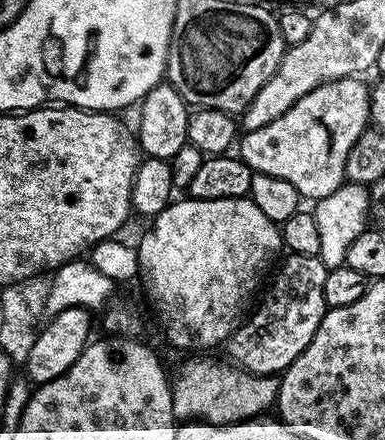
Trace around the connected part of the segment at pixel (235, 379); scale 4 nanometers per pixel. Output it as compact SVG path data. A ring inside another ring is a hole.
M193 360L172 381L173 415L178 421L201 421L210 424L249 422L274 407L277 399L277 376L257 376L232 363Z

